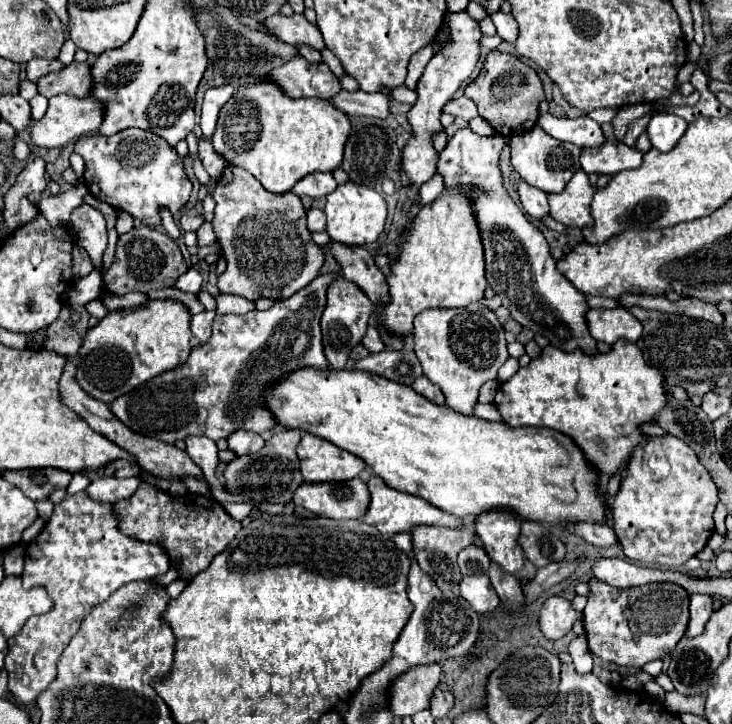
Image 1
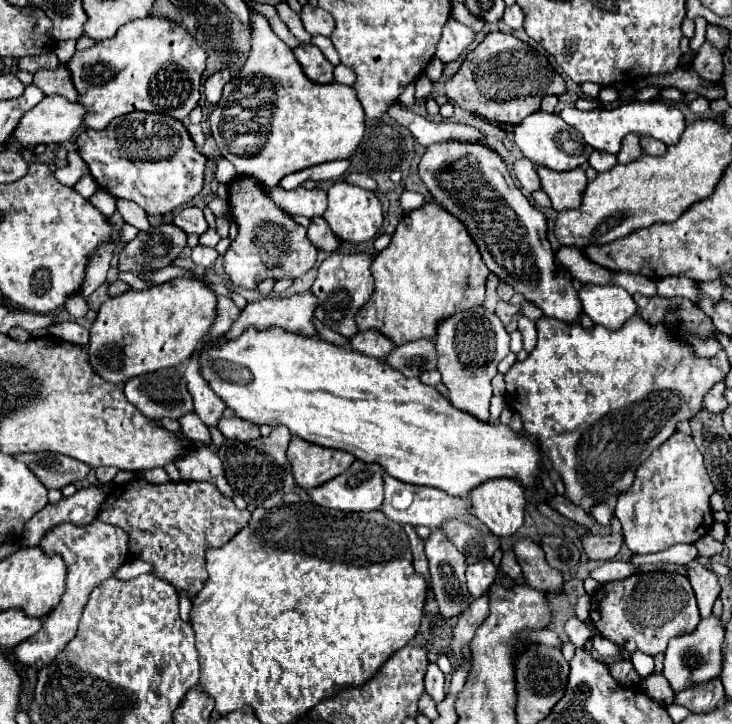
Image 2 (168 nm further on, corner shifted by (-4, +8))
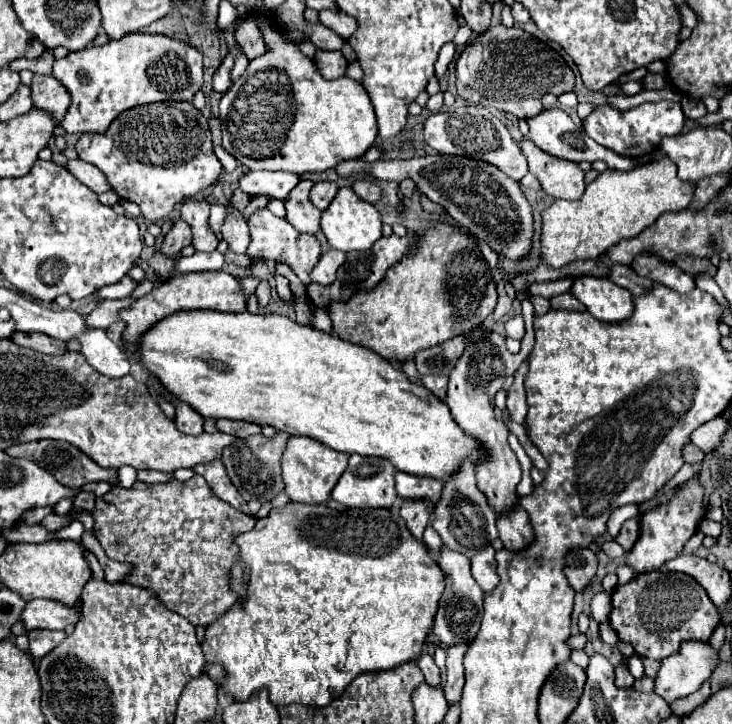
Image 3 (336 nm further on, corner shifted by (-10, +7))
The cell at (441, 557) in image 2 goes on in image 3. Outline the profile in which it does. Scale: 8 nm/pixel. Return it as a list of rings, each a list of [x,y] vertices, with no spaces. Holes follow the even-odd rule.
[[[442,547],[438,551],[438,567],[442,569],[444,573],[444,579],[446,579],[446,589],[444,589],[444,595],[438,603],[438,613],[436,613],[436,619],[434,619],[434,633],[438,635],[438,639],[446,645],[454,645],[454,643],[468,643],[472,641],[472,637],[478,633],[480,629],[480,619],[482,619],[482,599],[484,599],[484,593],[482,589],[478,589],[476,581],[472,579],[472,573],[470,573],[470,559],[462,553],[454,553],[452,549],[446,549]]]

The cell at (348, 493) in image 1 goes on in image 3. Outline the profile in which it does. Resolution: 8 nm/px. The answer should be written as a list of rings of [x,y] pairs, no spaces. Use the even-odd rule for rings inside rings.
[[[350,455],[348,469],[342,473],[340,481],[330,493],[330,499],[346,505],[346,507],[390,507],[396,501],[396,489],[394,489],[394,465],[390,461],[380,457],[358,457]]]

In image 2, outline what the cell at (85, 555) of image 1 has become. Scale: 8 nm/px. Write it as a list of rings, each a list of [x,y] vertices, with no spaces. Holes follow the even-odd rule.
[[[94,520],[92,524],[86,524],[86,526],[58,524],[44,534],[40,546],[46,554],[60,554],[64,558],[64,562],[68,566],[68,584],[66,584],[62,602],[58,604],[58,608],[54,612],[50,612],[44,618],[40,632],[36,632],[32,638],[28,638],[26,642],[20,642],[20,646],[14,648],[20,664],[28,664],[28,666],[40,670],[44,664],[48,664],[48,660],[52,660],[74,638],[82,608],[84,608],[92,588],[96,588],[96,584],[108,580],[108,578],[112,578],[114,570],[130,558],[126,540],[128,540],[128,534],[122,528],[104,524],[100,520]]]

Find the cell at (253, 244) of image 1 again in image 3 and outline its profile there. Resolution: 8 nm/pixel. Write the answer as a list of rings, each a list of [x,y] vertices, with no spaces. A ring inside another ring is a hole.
[[[260,209],[256,211],[250,221],[248,221],[248,227],[250,227],[250,245],[248,245],[248,251],[246,255],[250,257],[252,263],[258,263],[258,261],[276,261],[276,263],[286,263],[302,283],[310,283],[310,271],[312,267],[318,263],[320,259],[320,243],[314,235],[308,235],[308,233],[300,233],[298,229],[294,229],[286,219],[278,219],[272,211],[268,209]]]

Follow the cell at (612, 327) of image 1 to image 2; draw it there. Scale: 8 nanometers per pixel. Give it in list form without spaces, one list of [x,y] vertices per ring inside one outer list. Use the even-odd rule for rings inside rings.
[[[584,284],[580,290],[580,302],[590,320],[608,330],[618,330],[638,312],[632,296],[620,286]]]

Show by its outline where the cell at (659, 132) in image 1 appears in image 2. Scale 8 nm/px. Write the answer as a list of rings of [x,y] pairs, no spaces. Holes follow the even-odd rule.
[[[652,100],[652,102],[630,102],[624,104],[620,108],[614,110],[590,110],[590,112],[582,112],[576,106],[566,106],[560,112],[560,118],[574,126],[584,140],[594,148],[594,150],[602,150],[608,154],[618,154],[620,150],[620,142],[626,134],[634,133],[640,136],[650,136],[656,140],[662,140],[664,144],[676,144],[686,128],[684,124],[684,116],[682,112],[668,102],[660,102],[660,100]]]

